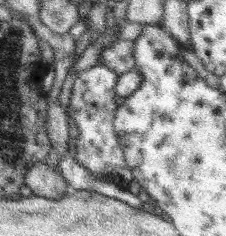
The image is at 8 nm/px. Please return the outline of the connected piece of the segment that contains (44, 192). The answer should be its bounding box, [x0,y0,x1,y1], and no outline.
[24,160,71,200]

